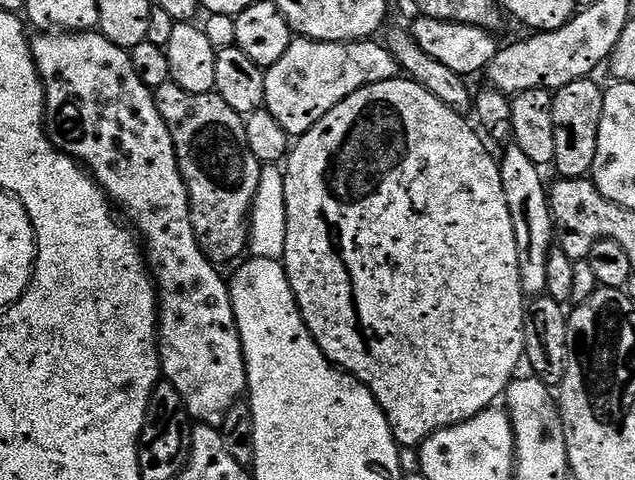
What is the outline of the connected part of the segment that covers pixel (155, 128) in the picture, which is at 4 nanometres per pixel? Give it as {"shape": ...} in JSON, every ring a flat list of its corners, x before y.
{"shape":[[53,29,48,33,34,34,33,40,37,43,37,63,41,63,45,83,49,83,49,91,45,95,45,126,53,144,84,165,97,180,97,186,118,208,125,204,129,195,133,197,133,211,128,218,137,222,136,230,143,240,147,267,157,288,158,300,163,301,159,346,164,378,179,389,190,420,220,424,231,405,246,394,245,354,233,316,226,276,217,272,220,270,209,262,197,243,191,221,189,191,177,164,173,138,159,113,154,92,139,81,139,73,135,73,129,51,115,45,100,30,62,33]]}

